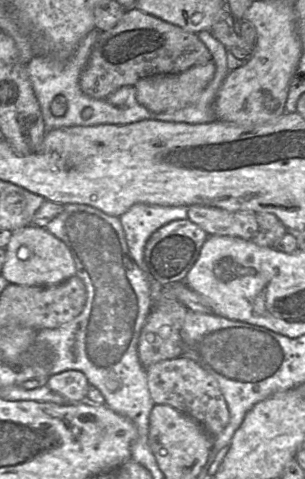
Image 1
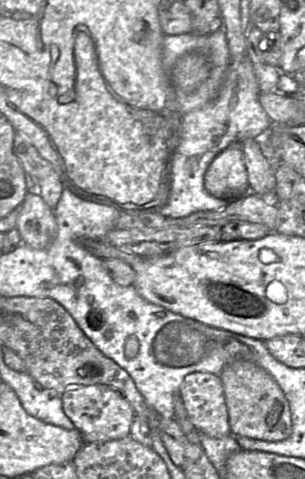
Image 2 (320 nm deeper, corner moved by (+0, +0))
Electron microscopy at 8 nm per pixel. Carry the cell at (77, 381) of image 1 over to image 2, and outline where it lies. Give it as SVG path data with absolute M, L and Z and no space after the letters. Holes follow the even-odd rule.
M103 384L73 387L61 393L61 400L65 415L86 443L103 443L130 436L135 412L125 397L114 388Z

